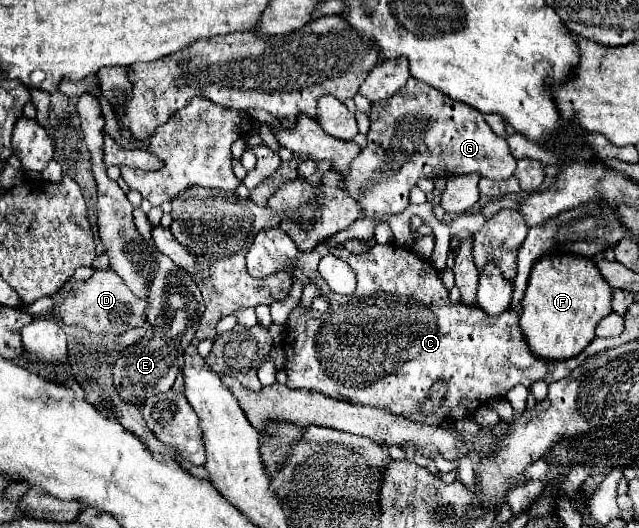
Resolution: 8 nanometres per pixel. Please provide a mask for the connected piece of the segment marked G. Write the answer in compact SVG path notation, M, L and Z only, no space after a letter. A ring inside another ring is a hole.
M411 77L405 87L399 89L391 99L371 105L371 127L367 133L367 145L353 159L349 171L341 173L339 187L357 201L365 217L375 219L385 213L401 213L409 205L409 191L417 185L417 179L421 177L437 179L467 175L471 171L481 171L481 175L489 179L509 179L515 171L515 159L505 137L495 135L477 109L461 101L453 101L441 91Z

